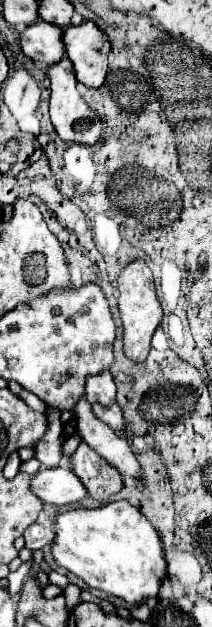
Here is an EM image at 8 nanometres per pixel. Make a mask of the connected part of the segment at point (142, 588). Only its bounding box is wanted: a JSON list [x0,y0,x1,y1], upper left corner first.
[54,500,168,604]

